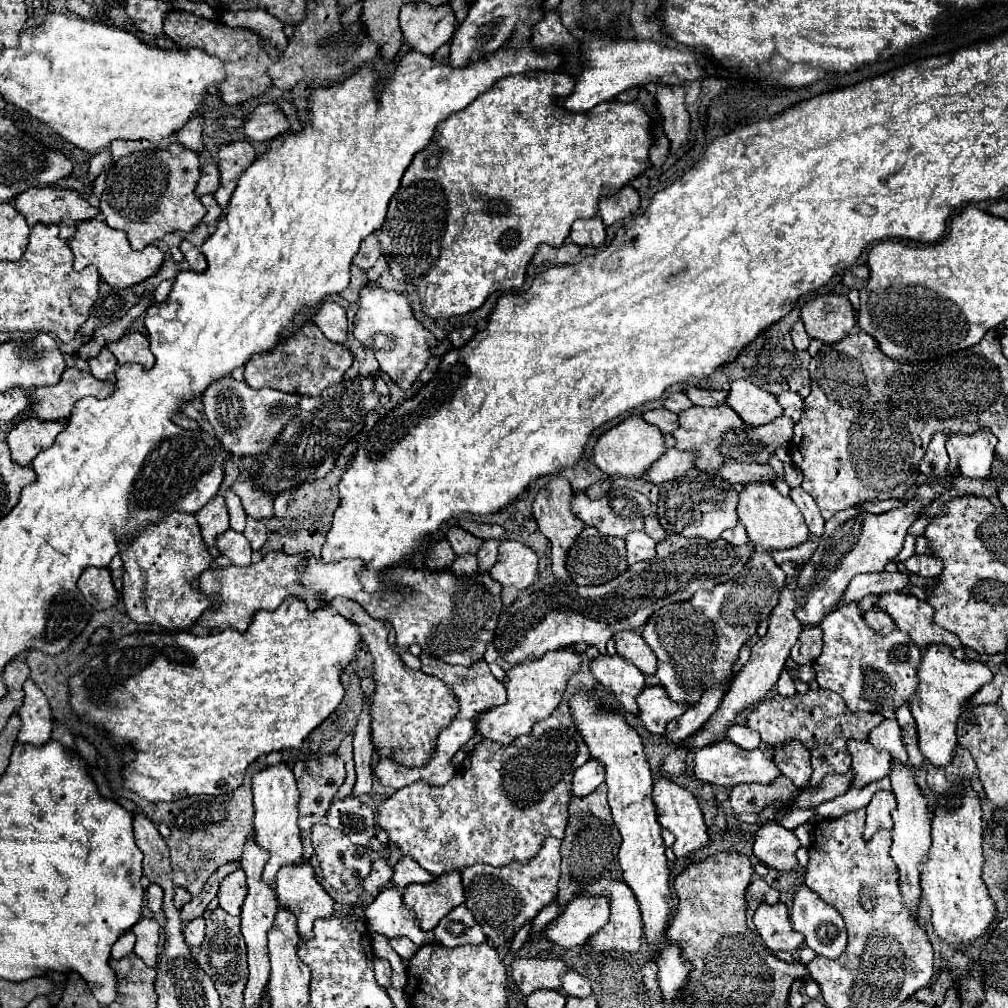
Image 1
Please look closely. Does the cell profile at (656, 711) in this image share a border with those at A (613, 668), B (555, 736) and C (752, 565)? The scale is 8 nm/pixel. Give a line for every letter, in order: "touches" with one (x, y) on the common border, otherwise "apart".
A: touches (636, 701)
B: apart
C: touches (669, 697)

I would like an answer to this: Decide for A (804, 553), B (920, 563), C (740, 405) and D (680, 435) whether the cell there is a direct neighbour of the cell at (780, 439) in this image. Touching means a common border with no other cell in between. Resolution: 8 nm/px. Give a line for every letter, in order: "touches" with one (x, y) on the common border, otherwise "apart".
A: apart
B: apart
C: touches (765, 423)
D: touches (723, 441)

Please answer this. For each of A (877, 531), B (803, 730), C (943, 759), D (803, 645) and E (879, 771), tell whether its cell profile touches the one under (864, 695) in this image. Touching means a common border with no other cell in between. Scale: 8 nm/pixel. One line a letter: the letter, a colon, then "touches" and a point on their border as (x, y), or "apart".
A: touches (828, 613)
B: touches (845, 705)
C: touches (918, 678)
D: touches (821, 644)
E: apart

